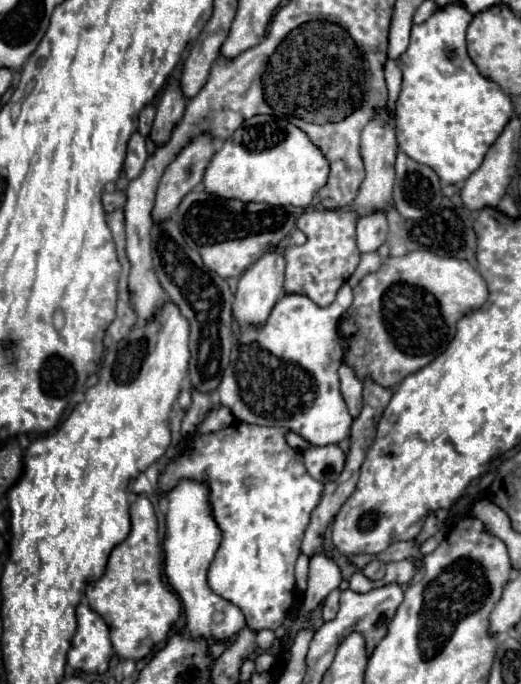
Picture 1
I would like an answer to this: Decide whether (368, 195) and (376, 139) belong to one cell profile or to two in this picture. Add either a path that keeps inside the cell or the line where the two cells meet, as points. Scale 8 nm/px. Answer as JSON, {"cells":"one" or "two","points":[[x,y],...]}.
{"cells":"one","points":[[376,167]]}

